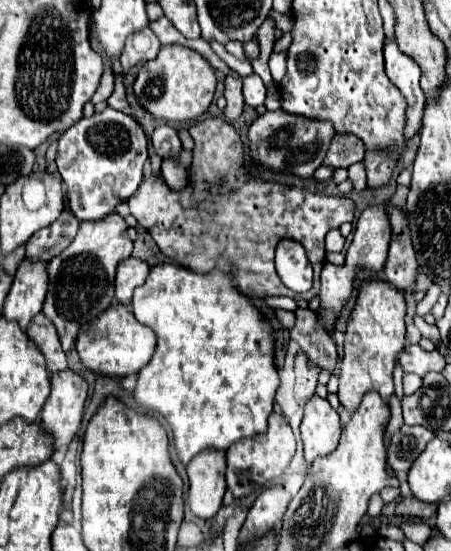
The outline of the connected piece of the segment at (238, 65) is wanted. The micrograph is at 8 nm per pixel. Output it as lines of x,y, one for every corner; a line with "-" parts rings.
211,41
209,45
211,45
213,53
217,53
219,59
221,59
223,63
227,63
233,71
237,71
241,77
247,77
247,75
253,73
253,67
251,67
251,61
249,61
249,59
237,59
237,57
233,57
231,53
225,51
225,47
217,45
217,41

